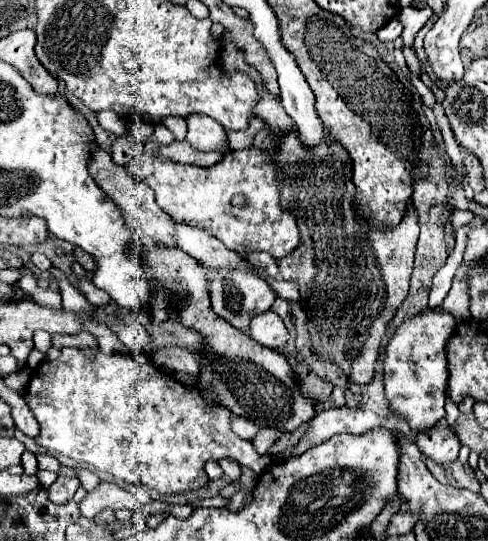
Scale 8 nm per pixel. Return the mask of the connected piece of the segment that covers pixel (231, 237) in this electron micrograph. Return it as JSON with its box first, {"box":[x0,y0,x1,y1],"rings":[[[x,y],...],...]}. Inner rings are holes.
{"box":[127,148,299,258],"rings":[[[249,148],[249,150],[231,150],[223,156],[221,162],[209,168],[199,168],[199,166],[189,166],[189,164],[177,164],[161,156],[153,154],[141,154],[133,158],[127,164],[127,170],[131,176],[139,182],[145,182],[147,186],[153,188],[155,200],[163,212],[167,212],[171,218],[203,228],[215,238],[219,238],[229,250],[245,256],[251,252],[269,252],[273,258],[283,258],[287,256],[297,244],[299,244],[299,228],[295,224],[295,218],[289,212],[283,212],[279,208],[279,178],[277,178],[277,168],[273,158],[269,154],[263,154],[259,148]],[[241,192],[247,198],[247,208],[235,208],[231,206],[233,194]]]}

